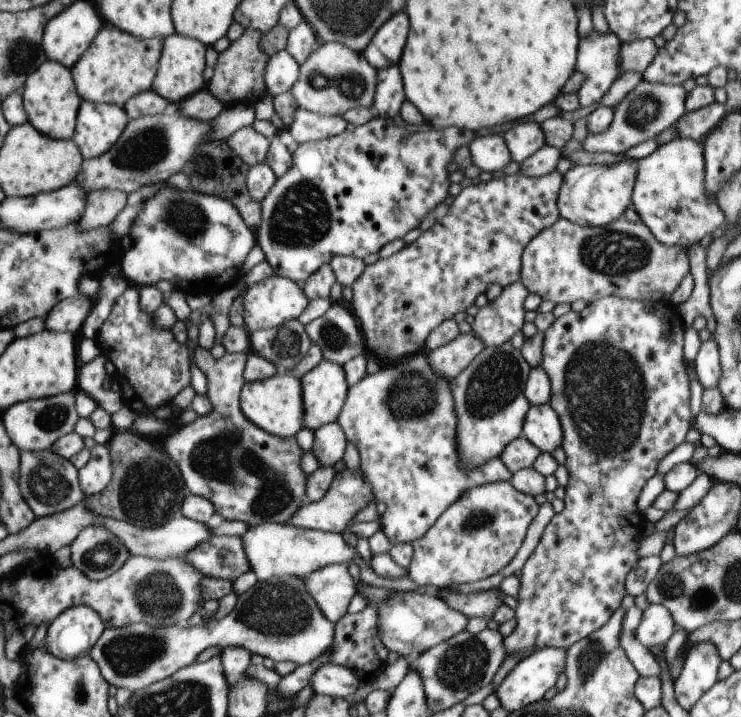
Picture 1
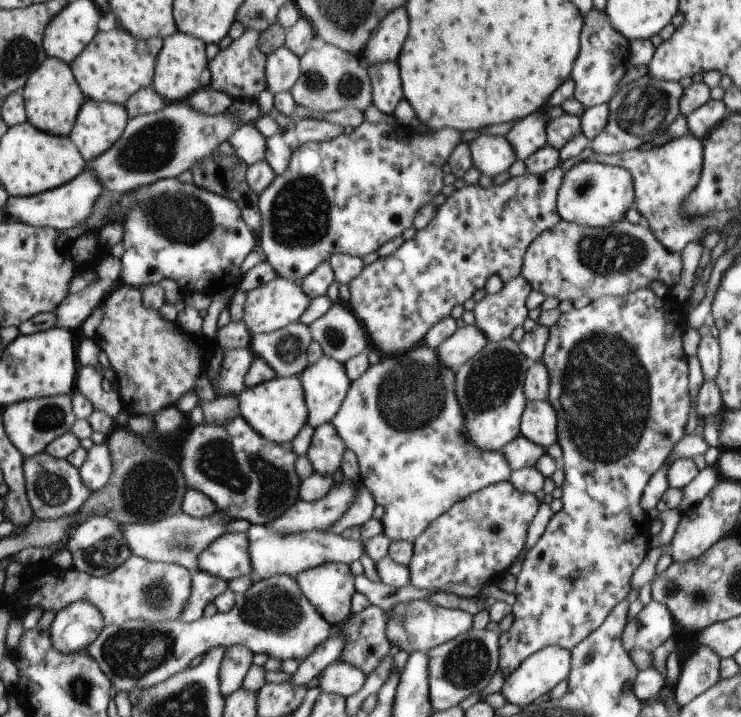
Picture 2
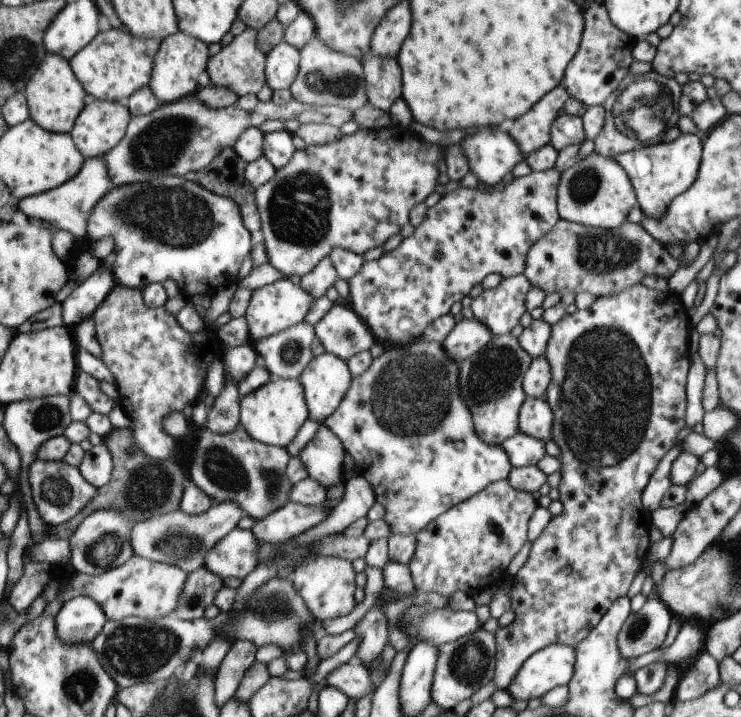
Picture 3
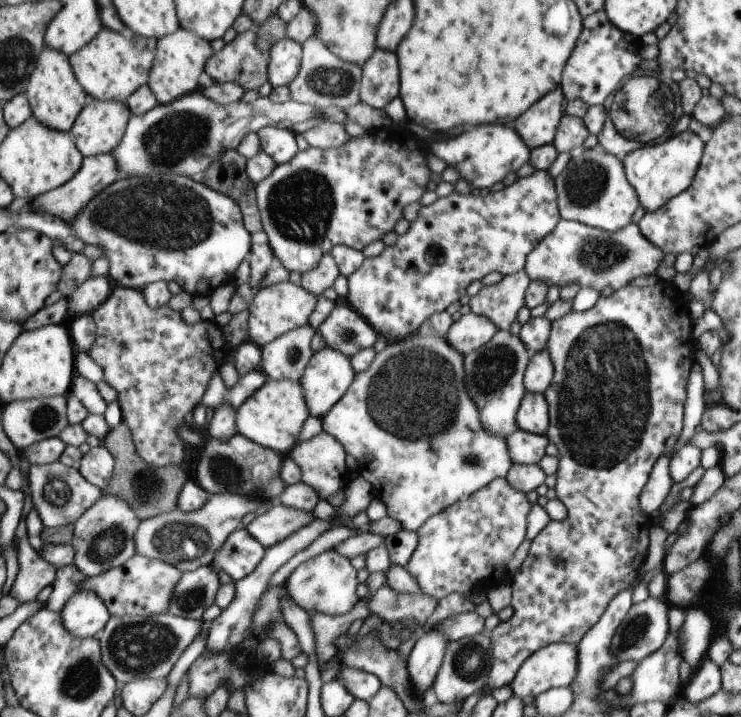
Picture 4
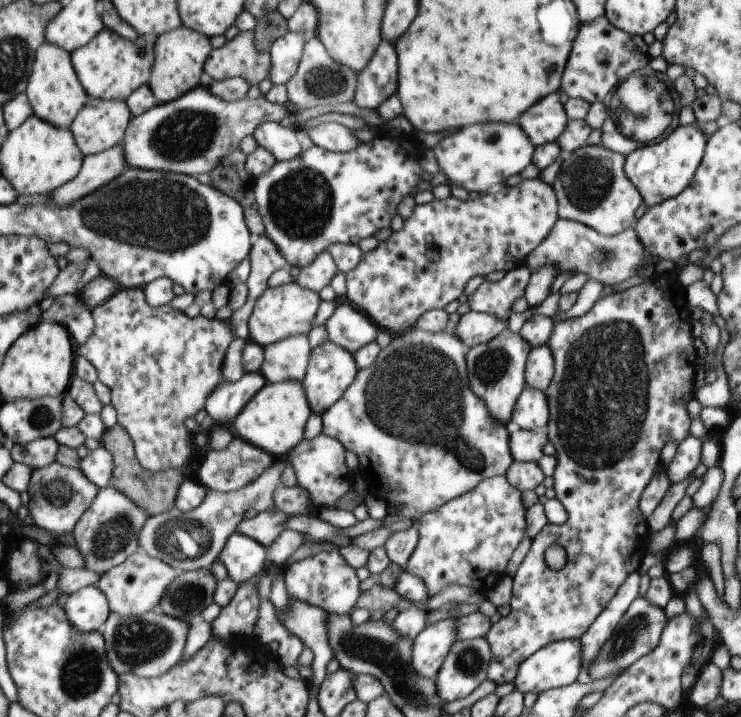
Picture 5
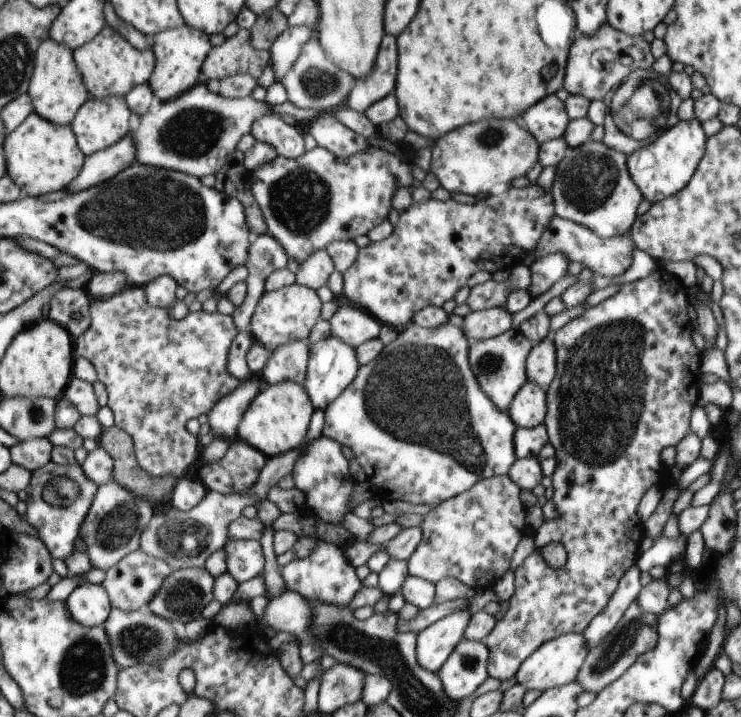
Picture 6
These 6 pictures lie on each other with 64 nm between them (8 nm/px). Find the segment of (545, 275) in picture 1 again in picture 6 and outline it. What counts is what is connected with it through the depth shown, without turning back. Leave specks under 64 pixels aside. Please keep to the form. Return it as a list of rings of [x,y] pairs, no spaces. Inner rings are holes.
[[[556,215],[551,218],[548,228],[542,233],[536,245],[534,262],[554,253],[562,253],[570,262],[578,261],[578,264],[589,268],[593,275],[618,278],[630,266],[632,251],[635,247],[631,235],[624,234],[613,236],[612,239],[602,239],[594,231],[588,230],[581,224]]]

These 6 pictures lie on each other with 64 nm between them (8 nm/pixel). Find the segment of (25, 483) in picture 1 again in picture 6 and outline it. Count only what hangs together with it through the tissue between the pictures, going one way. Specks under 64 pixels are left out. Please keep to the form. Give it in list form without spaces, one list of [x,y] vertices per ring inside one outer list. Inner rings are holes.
[[[51,460],[31,473],[32,478],[26,488],[27,521],[38,530],[39,538],[51,556],[65,562],[74,548],[78,548],[78,540],[82,540],[82,524],[92,510],[93,498],[99,486],[86,476],[80,464],[61,465]]]

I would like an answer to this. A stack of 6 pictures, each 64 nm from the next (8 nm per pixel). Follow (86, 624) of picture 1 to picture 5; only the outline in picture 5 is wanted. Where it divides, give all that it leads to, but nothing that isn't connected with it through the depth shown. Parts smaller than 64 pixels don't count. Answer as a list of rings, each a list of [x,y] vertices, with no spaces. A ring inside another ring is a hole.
[[[96,585],[79,589],[62,604],[69,623],[83,633],[100,631],[112,614],[107,596]]]

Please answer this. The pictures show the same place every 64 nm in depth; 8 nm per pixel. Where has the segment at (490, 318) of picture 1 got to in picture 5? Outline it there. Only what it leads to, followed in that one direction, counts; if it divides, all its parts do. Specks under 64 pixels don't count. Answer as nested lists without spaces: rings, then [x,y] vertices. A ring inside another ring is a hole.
[[[520,265],[507,272],[497,282],[484,281],[478,289],[468,296],[468,304],[472,311],[486,313],[499,318],[505,323],[519,298],[525,296],[525,290],[531,280],[531,270]]]

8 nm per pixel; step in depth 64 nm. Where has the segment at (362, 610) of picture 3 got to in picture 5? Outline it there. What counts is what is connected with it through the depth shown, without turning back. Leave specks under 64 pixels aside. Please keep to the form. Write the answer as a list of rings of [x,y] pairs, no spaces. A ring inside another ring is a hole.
[[[291,598],[288,613],[277,613],[279,620],[313,652],[313,676],[308,681],[309,696],[317,695],[326,678],[326,666],[335,658],[328,640],[329,614],[321,608]]]

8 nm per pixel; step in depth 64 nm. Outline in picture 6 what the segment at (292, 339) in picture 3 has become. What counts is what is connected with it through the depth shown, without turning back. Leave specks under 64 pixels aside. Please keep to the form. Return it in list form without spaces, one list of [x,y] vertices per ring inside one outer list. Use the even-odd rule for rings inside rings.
[[[295,340],[277,346],[260,372],[268,385],[286,381],[303,384],[310,354],[310,344],[305,340]]]

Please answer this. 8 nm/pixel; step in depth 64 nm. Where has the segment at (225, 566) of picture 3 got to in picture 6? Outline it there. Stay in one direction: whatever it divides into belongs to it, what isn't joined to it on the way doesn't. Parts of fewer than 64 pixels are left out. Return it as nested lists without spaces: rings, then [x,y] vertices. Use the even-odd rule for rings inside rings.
[[[229,539],[224,550],[227,571],[238,584],[262,574],[264,553],[260,541]]]

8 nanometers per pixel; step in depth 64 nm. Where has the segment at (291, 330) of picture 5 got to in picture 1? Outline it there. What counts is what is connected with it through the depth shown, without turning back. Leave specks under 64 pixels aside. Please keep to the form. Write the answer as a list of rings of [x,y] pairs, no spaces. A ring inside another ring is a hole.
[[[276,274],[253,284],[246,289],[243,297],[244,320],[246,329],[251,333],[262,329],[280,326],[282,323],[297,319],[309,303],[304,291],[298,284]]]

